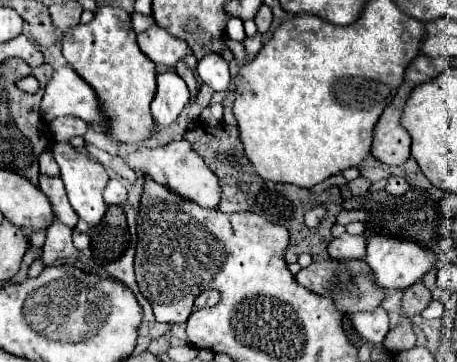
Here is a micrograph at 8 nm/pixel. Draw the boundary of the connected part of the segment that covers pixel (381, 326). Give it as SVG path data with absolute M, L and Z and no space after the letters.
M376 308L372 312L354 312L350 314L350 322L364 340L374 344L382 344L384 336L390 330L388 314L384 308Z

